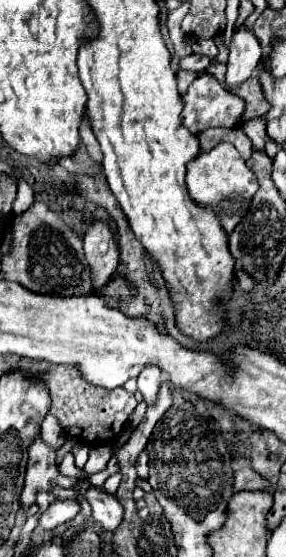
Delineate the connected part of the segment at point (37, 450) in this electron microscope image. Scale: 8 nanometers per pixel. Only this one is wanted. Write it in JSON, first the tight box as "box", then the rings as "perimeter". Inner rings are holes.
{"box":[22,435,84,507],"perimeter":[[[40,435],[34,437],[32,445],[28,447],[28,469],[26,469],[26,485],[22,491],[22,507],[30,507],[34,505],[34,497],[38,491],[50,491],[54,485],[60,487],[74,487],[76,483],[80,483],[84,478],[80,477],[64,477],[60,475],[56,463],[54,463],[56,455],[54,449],[48,447]]]}

